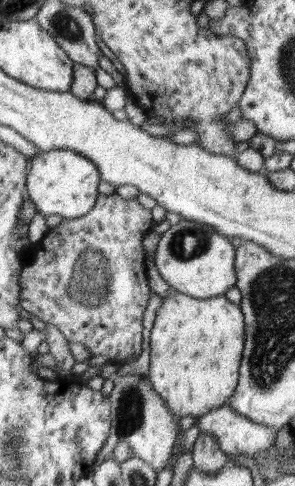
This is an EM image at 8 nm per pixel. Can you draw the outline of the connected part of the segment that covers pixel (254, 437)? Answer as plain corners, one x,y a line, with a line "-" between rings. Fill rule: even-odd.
227,404
196,419
200,433
215,436
219,448
229,458
237,454
253,457
275,444
276,433
272,428
251,422

